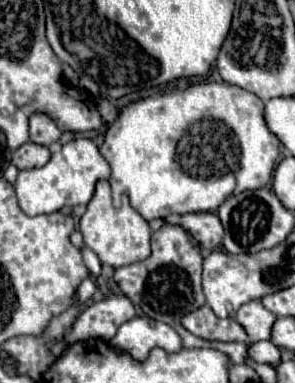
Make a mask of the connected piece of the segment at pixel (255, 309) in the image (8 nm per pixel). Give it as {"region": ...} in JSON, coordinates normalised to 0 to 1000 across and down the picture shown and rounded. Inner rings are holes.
{"region":[[[881,786],[827,791],[800,817],[800,838],[827,854],[847,890],[908,885],[929,833],[936,833],[936,822],[915,822],[915,812],[902,812],[902,802],[888,802]]]}

